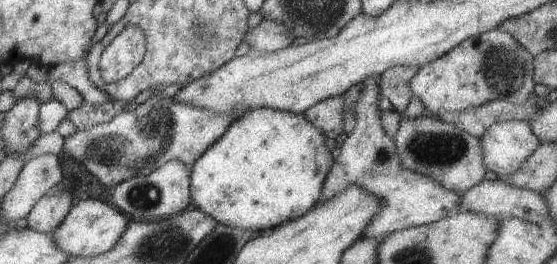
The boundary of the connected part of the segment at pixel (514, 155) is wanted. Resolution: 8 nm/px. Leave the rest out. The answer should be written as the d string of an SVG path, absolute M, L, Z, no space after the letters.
M508 120L493 123L484 135L479 137L480 147L482 148L482 157L490 177L498 178L503 176L504 179L511 173L514 173L522 165L525 159L537 149L541 141L532 131L531 123L524 120Z

